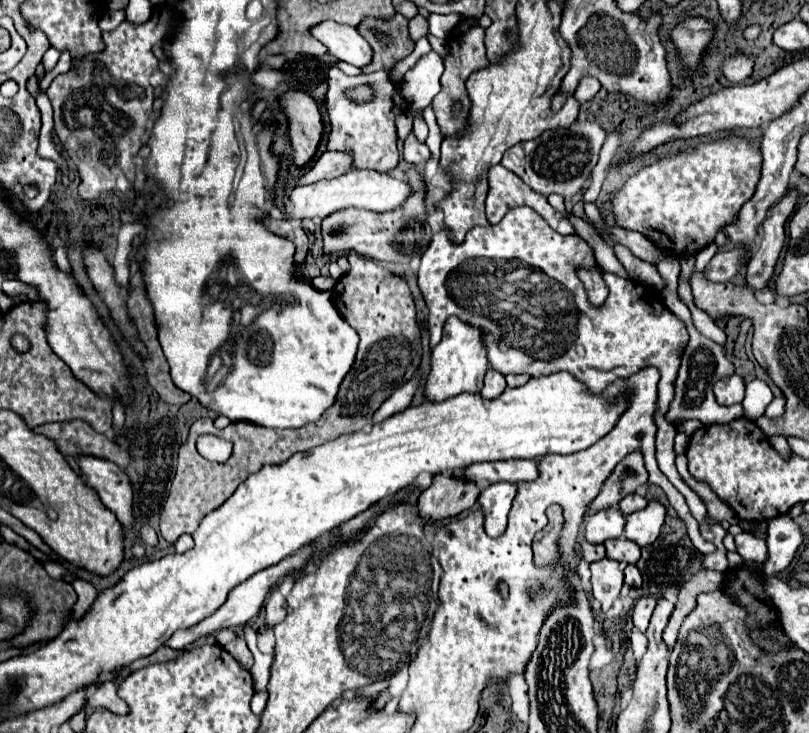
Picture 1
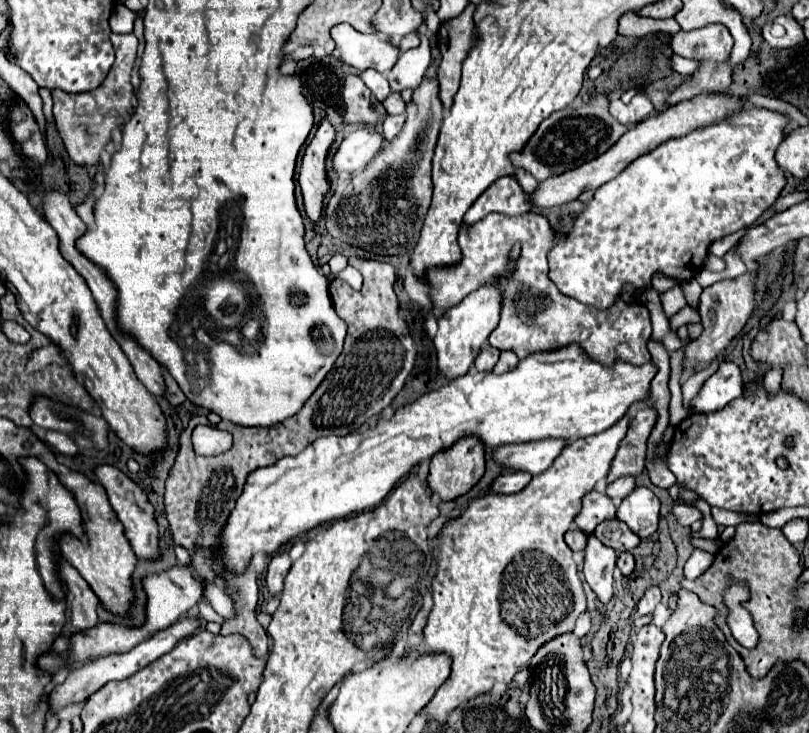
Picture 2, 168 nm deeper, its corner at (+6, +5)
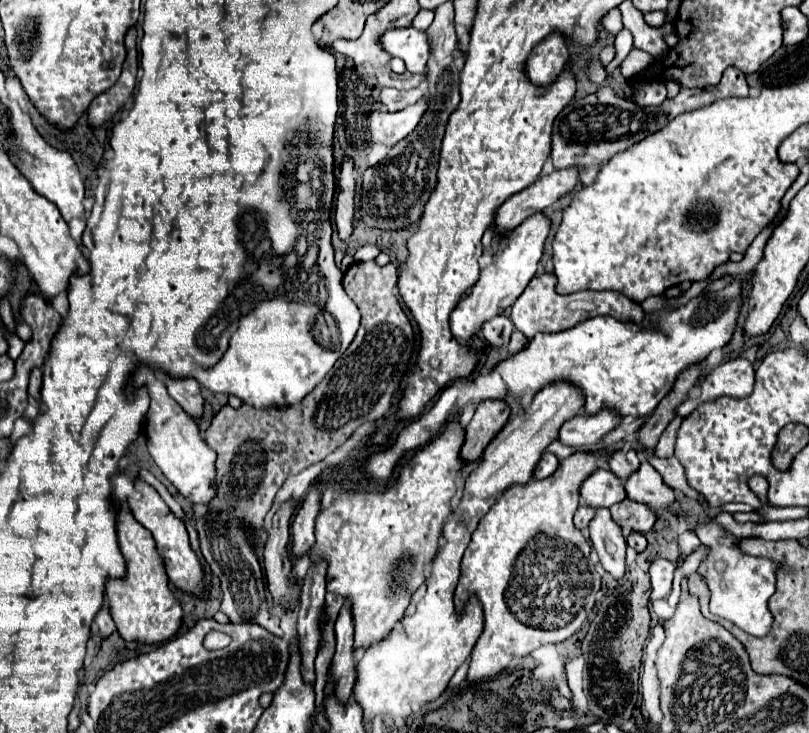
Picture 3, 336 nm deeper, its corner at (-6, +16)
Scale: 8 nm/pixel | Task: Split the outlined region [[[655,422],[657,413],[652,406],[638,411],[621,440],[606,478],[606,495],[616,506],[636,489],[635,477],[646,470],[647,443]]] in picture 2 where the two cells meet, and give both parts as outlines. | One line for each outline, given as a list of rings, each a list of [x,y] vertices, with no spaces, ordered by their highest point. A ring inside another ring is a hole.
[[[649,406],[633,417],[624,439],[616,451],[607,475],[607,484],[624,476],[637,477],[646,470],[646,450],[657,413]]]
[[[630,476],[621,477],[613,483],[608,483],[606,489],[606,495],[612,499],[614,505],[619,506],[621,501],[636,489],[635,478]]]

